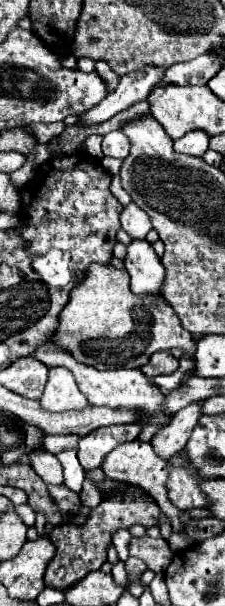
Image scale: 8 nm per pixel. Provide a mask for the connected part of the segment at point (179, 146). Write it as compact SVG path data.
M189 131L185 137L175 141L175 151L177 153L185 153L185 155L193 155L193 157L201 157L209 147L209 137L203 131Z

